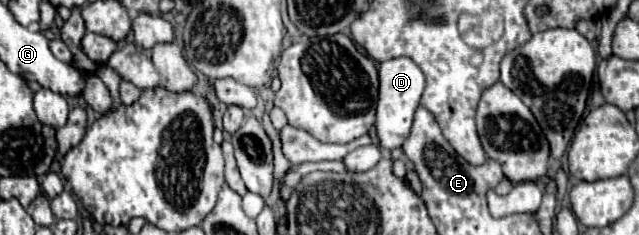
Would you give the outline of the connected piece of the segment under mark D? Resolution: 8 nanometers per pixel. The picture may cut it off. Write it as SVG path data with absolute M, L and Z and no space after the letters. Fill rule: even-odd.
M391 59L379 65L379 103L377 103L377 137L383 149L397 149L409 137L415 109L419 107L421 93L425 89L423 71L411 59Z

